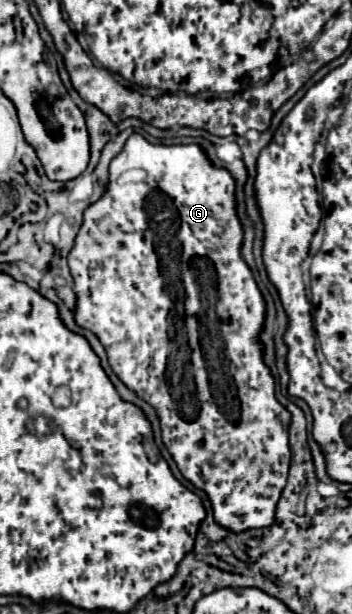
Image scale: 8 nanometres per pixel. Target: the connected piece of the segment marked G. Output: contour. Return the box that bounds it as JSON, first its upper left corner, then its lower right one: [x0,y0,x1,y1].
[67,133,291,533]

